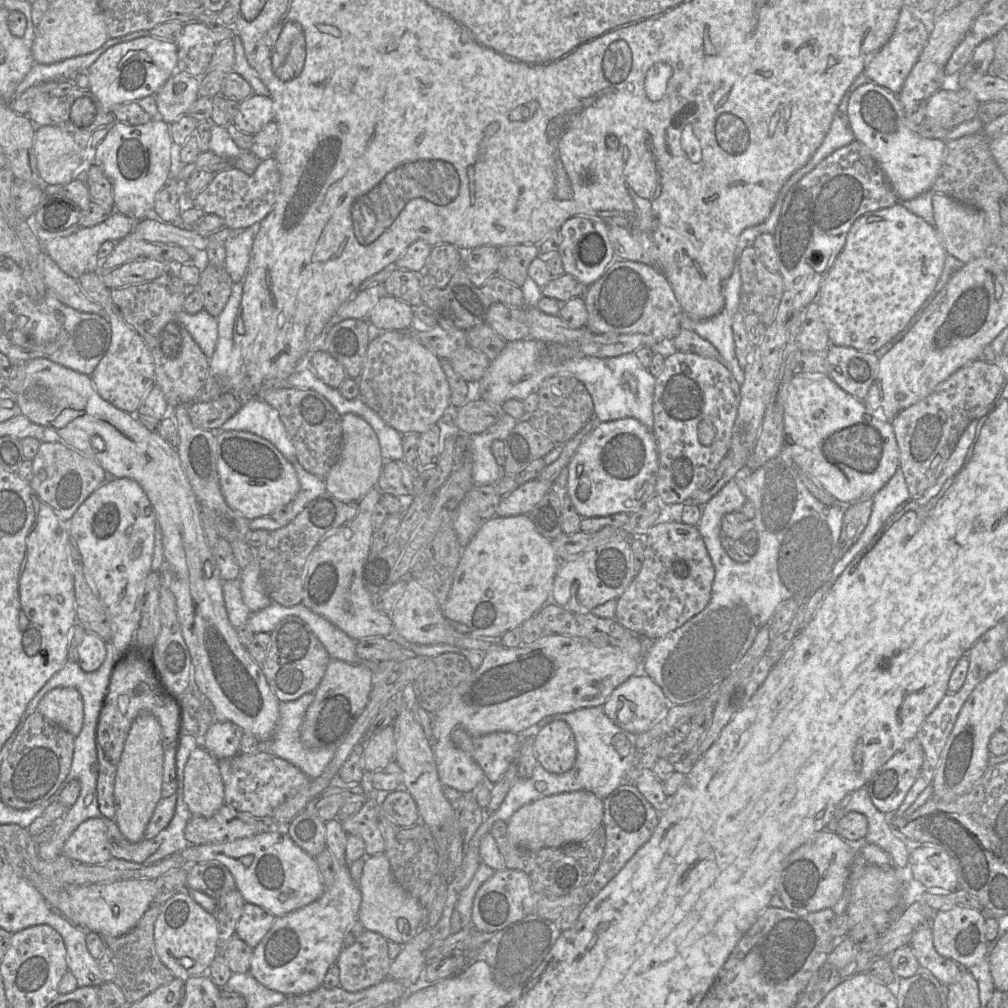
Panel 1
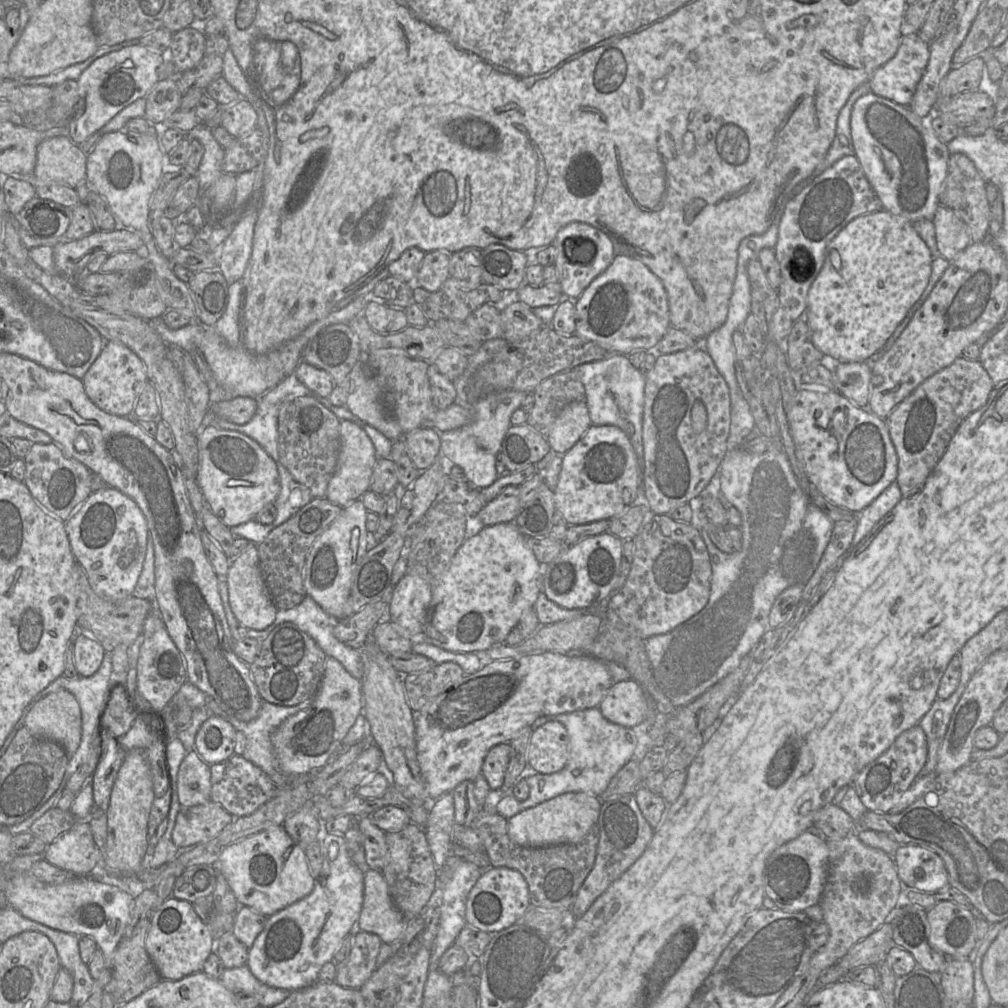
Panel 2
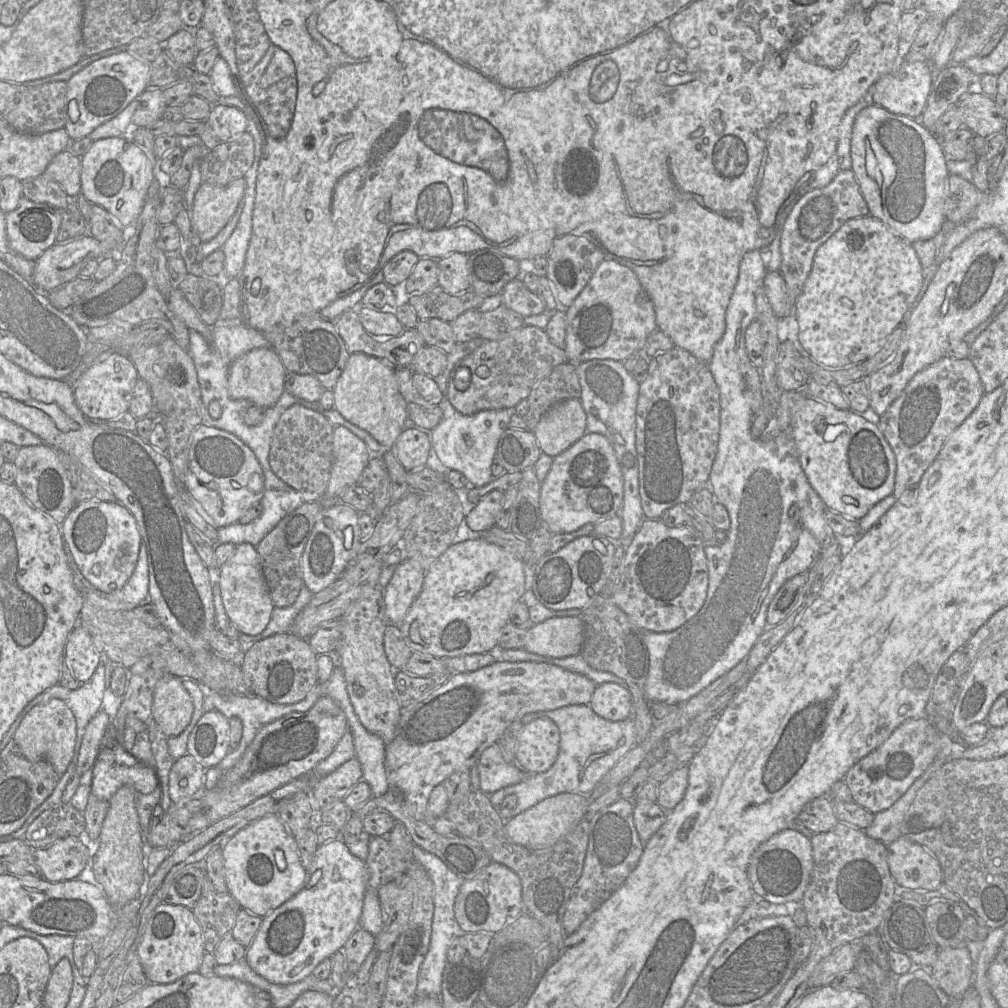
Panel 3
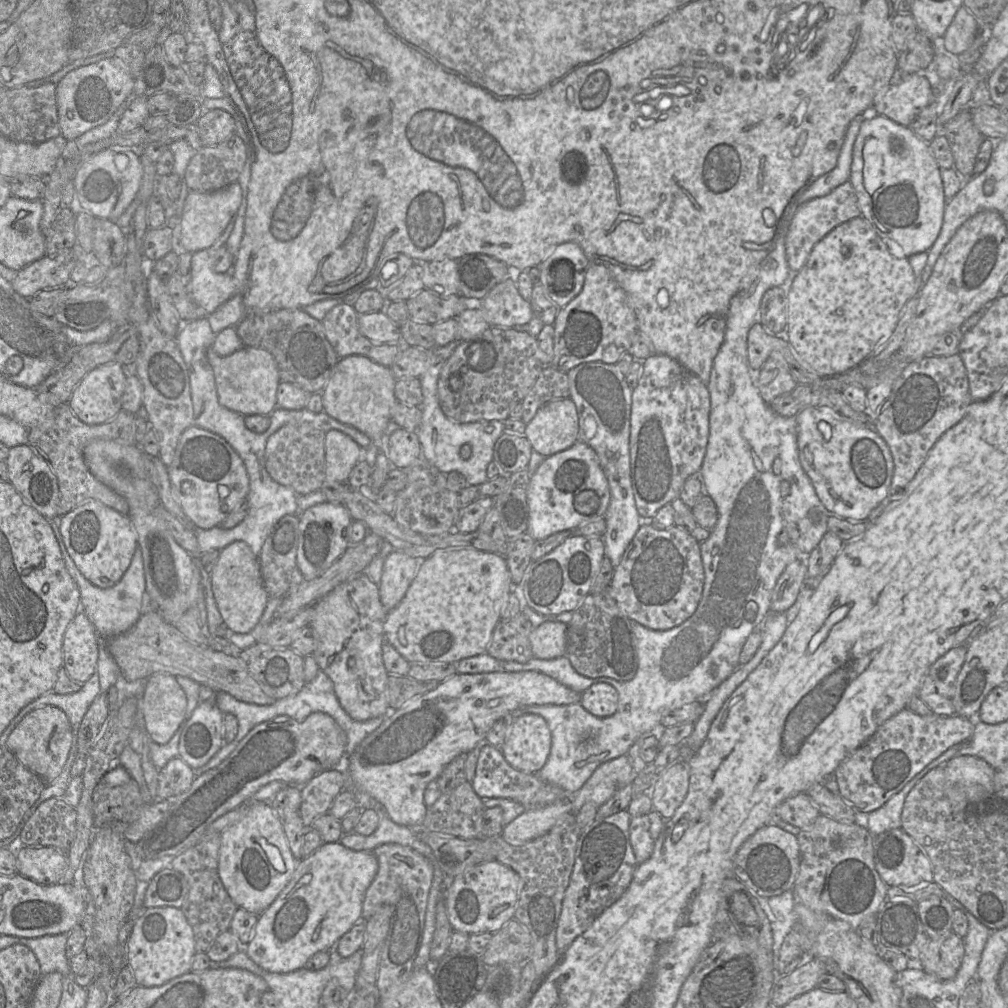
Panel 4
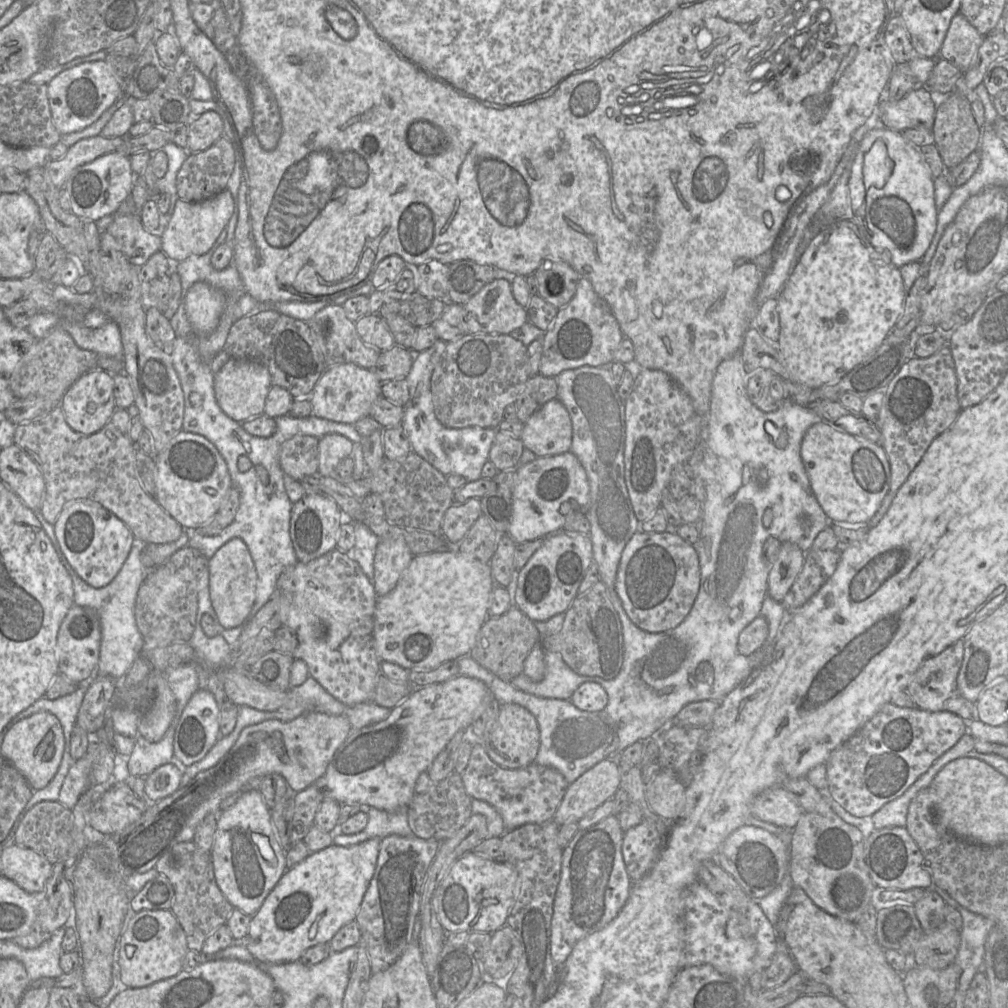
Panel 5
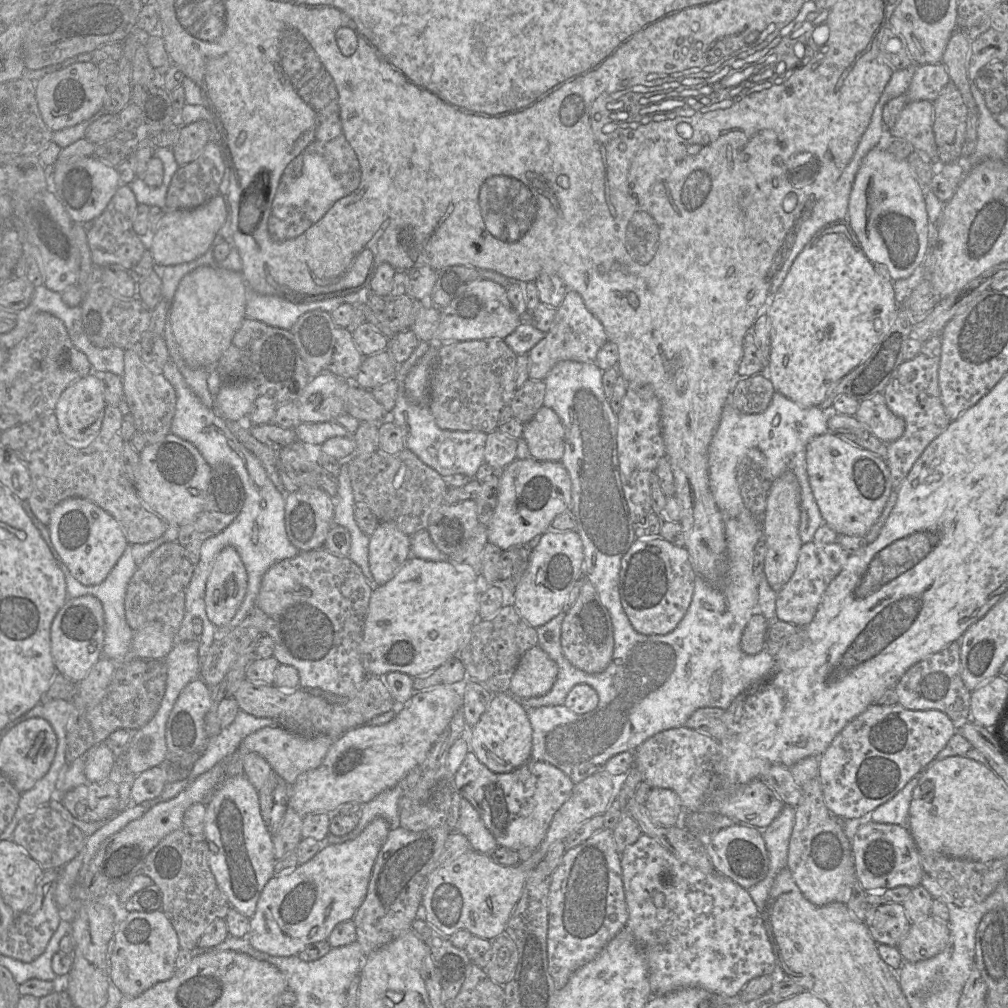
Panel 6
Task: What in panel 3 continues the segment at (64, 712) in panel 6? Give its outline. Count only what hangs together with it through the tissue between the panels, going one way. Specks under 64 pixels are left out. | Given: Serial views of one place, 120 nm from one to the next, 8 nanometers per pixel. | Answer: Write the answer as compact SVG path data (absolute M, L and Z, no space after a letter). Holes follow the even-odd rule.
M103 660L98 665L92 678L81 684L77 689L68 689L57 684L30 701L17 718L22 719L28 711L36 705L51 699L61 699L73 712L77 727L77 745L74 764L77 764L79 751L86 727L90 720L104 706L104 691L107 688L105 681L105 664Z

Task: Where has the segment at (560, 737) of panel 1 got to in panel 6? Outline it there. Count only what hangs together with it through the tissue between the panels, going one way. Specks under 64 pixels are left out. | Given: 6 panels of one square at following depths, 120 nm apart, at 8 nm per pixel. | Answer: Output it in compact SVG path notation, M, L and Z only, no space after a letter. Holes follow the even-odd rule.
M509 692L497 693L478 723L472 727L470 751L491 771L511 772L531 759L532 735L532 726L525 707Z

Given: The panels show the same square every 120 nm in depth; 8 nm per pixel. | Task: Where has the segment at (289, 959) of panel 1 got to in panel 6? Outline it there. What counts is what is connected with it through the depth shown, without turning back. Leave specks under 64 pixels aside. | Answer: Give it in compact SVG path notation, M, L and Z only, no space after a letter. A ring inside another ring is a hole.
M376 818L355 839L329 844L306 863L271 878L250 919L250 944L271 956L298 955L307 946L327 940L338 923L352 920L366 897L373 866L390 829L385 819Z

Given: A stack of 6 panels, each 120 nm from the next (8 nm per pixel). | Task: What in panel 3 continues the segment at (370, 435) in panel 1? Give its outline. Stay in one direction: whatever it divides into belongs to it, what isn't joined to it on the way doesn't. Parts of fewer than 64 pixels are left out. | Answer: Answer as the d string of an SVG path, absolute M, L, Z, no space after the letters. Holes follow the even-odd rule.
M344 426L334 428L332 451L333 463L326 495L338 497L341 488L359 484L371 452L363 440Z

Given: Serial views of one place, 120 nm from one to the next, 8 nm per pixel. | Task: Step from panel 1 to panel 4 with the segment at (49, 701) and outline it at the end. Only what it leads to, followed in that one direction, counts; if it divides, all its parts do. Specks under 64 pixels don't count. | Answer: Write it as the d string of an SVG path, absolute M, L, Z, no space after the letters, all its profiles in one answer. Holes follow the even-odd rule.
M46 705L29 712L16 725L5 746L30 771L48 785L62 772L72 745L72 728L67 715L56 706Z

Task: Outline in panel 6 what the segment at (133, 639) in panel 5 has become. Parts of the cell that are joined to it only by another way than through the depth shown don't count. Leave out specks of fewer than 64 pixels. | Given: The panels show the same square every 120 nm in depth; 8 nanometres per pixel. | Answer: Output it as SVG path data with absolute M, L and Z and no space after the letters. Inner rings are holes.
M128 544L122 556L120 557L114 568L111 570L109 575L106 577L106 579L98 585L91 586L85 586L79 581L77 581L71 575L69 569L62 561L60 555L58 554L54 546L51 546L52 547L50 552L65 577L67 599L73 599L84 595L91 595L96 597L102 604L104 612L103 656L112 660L114 663L121 663L125 661L129 657L131 642L134 635L134 631L130 628L126 621L124 609L126 589L131 577L137 569L137 565L135 564L132 556L131 545Z

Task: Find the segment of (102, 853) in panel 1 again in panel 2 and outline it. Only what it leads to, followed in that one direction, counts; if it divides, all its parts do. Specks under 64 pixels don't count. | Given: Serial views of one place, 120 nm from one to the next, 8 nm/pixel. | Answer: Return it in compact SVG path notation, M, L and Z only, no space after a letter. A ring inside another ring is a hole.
M83 820L47 845L43 858L76 876L88 876L101 866L103 855L94 841L88 821Z

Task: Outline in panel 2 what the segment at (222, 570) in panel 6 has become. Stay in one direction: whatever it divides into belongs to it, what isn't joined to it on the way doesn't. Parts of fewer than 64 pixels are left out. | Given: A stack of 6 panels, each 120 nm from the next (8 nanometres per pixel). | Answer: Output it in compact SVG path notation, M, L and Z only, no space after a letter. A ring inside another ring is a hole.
M251 543L241 554L231 559L226 578L220 581L227 582L231 610L247 629L262 630L274 621L278 608L273 603L264 581L256 544Z

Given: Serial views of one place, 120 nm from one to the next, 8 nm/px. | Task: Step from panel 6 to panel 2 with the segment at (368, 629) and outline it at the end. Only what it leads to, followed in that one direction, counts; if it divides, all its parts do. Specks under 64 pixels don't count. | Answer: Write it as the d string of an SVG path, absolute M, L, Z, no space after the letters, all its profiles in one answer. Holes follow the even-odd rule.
M513 522L485 526L478 534L465 539L452 558L437 586L432 588L422 635L411 636L411 642L428 641L454 652L483 651L496 643L505 643L510 631L523 613L533 608L542 591L542 564L526 543L526 537Z

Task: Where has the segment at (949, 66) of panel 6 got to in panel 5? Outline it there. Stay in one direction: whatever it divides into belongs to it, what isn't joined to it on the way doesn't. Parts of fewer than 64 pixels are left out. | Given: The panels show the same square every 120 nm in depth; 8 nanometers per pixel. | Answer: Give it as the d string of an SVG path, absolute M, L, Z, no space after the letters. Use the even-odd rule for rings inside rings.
M959 12L953 17L941 46L940 58L966 73L974 62L983 37Z

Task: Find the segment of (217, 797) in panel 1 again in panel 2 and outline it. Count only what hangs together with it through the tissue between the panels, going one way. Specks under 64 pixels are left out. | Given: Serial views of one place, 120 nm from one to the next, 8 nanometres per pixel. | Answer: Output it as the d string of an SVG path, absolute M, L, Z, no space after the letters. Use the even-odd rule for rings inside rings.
M189 750L177 776L178 799L182 807L191 807L211 800L211 770L195 750Z

